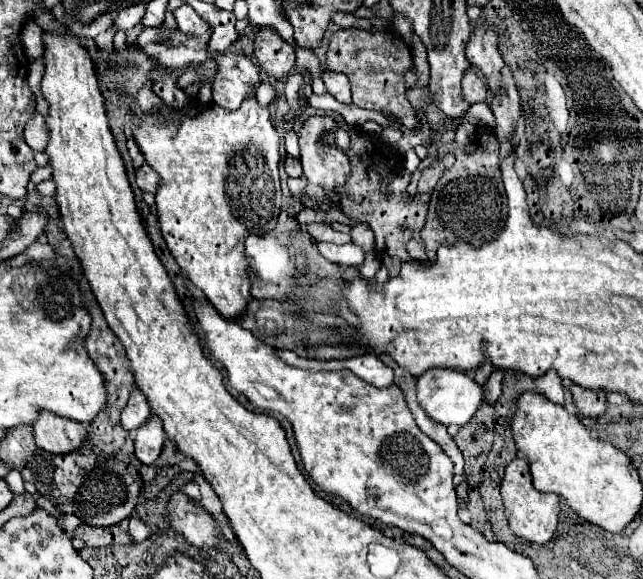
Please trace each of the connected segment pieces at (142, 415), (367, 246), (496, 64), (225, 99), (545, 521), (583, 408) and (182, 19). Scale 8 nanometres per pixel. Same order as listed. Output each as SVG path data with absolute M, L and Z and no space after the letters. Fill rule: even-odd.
M133 390L127 402L127 408L121 412L121 428L127 432L133 432L149 418L151 418L151 408L147 404L147 398L139 390Z
M355 224L351 228L351 242L361 246L365 252L371 252L375 248L375 238L369 224Z
M479 26L469 38L467 46L467 58L473 66L477 66L483 76L487 78L487 86L493 94L501 90L501 70L503 70L503 60L497 52L497 36L491 28Z
M221 56L217 58L219 70L213 80L213 102L227 110L237 110L241 102L255 94L259 74L247 56Z
M515 458L507 468L501 484L501 496L505 504L505 516L509 520L511 530L529 542L537 544L547 544L551 536L555 534L557 528L557 518L559 518L559 496L557 494L543 494L533 490L527 462L521 458Z
M573 384L571 388L571 394L573 394L573 402L579 410L581 416L587 416L587 418L599 418L605 414L605 408L607 408L607 400L605 400L605 392L593 392L593 390L585 390L577 384Z
M183 4L181 8L177 8L175 12L175 20L177 20L177 28L185 34L205 34L207 30L207 20L203 20L199 14L195 14L195 10L189 4Z

